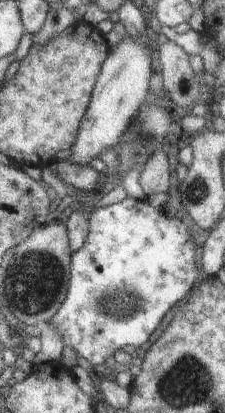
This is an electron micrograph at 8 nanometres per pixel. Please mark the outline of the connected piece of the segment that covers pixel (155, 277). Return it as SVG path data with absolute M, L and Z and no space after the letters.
M128 195L121 202L91 210L86 244L84 244L80 250L73 251L71 254L71 276L66 298L64 298L64 302L62 302L60 308L58 308L58 312L54 314L54 318L48 320L48 322L58 330L60 338L62 338L62 344L64 344L64 346L70 346L72 350L76 350L77 354L80 354L91 366L98 366L98 364L104 363L106 358L112 356L116 350L120 350L123 346L142 346L142 344L148 342L150 336L160 325L164 316L172 310L178 302L184 300L193 289L198 276L195 263L195 248L196 242L194 242L192 233L186 227L186 224L178 218L168 218L162 210L156 210L152 207L146 198L135 199Z

